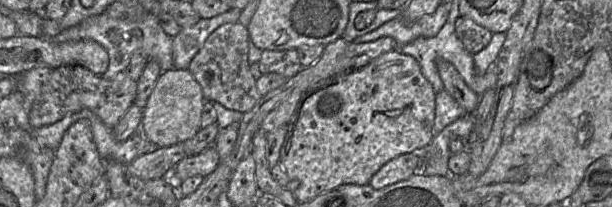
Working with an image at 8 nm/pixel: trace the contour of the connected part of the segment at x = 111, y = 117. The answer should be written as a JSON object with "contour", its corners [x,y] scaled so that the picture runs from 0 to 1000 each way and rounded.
{"contour":[[[111,309],[88,329],[72,391],[47,541],[52,618],[82,604],[113,546],[144,527],[154,541],[178,618],[185,618],[204,541],[219,502],[224,391],[206,338],[173,382],[129,309]]]}

